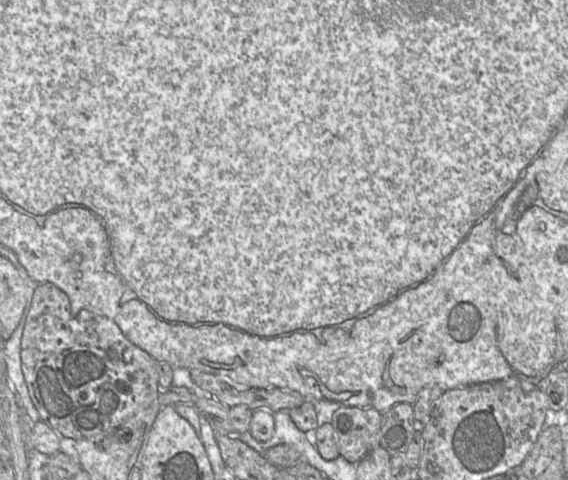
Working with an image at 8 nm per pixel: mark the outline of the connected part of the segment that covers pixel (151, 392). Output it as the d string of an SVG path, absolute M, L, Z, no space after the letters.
M37 283L22 335L20 355L25 383L40 420L54 429L60 437L70 438L74 441L85 440L99 444L107 436L114 434L128 418L148 408L154 400L158 399L160 390L162 390L158 383L157 361L154 358L130 342L119 327L105 316L89 311L81 311L73 316L67 295L51 283Z

